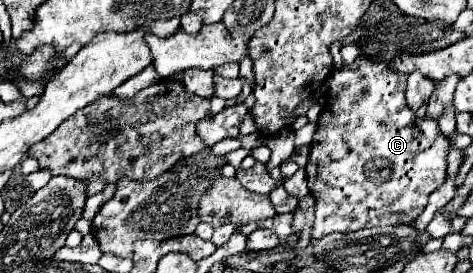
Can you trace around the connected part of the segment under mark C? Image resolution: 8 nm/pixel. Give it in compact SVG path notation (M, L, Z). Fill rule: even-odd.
M357 57L351 65L335 69L329 77L329 95L317 121L311 143L309 163L305 167L309 193L315 199L313 237L321 239L335 231L357 231L375 225L409 225L427 205L429 195L445 183L449 141L433 119L417 119L405 103L407 75L395 73L385 63L373 63Z

